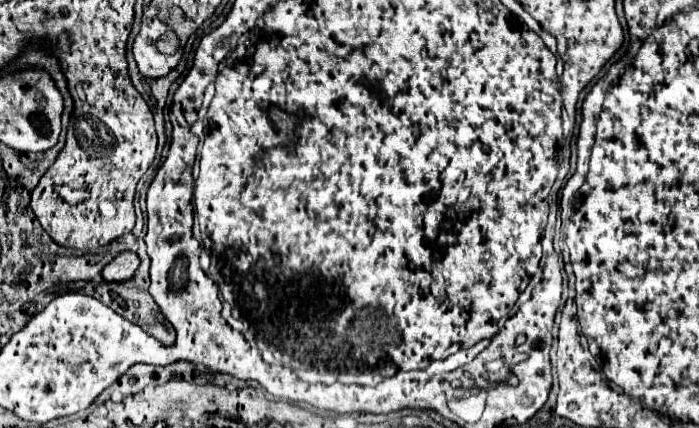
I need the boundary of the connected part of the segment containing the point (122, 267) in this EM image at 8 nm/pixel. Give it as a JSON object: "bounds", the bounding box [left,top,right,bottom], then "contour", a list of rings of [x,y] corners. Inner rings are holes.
{"bounds":[102,251,138,281],"contour":[[[132,251],[118,253],[104,269],[102,269],[102,279],[104,281],[128,281],[138,269],[138,255]]]}

